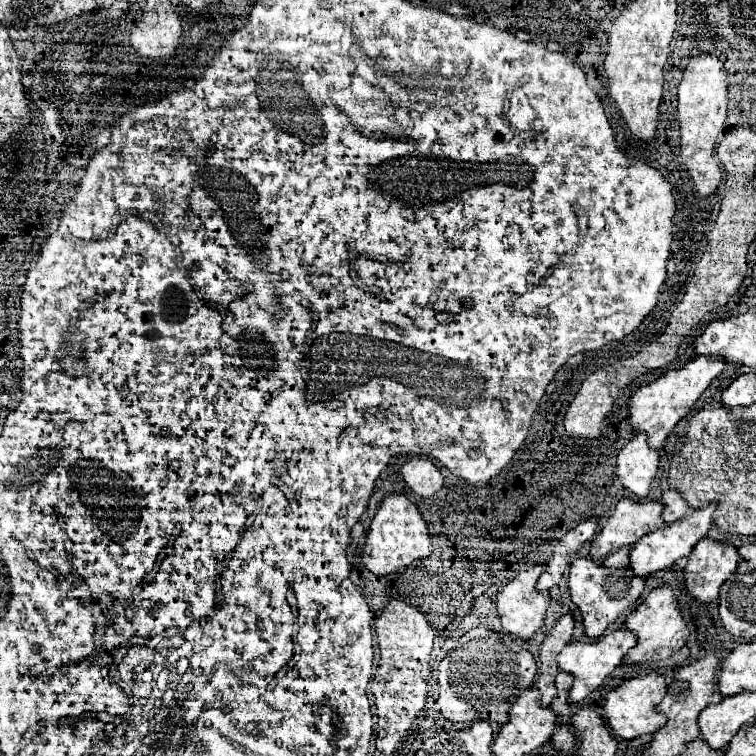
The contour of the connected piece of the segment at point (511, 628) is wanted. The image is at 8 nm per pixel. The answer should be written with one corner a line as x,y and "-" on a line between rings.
512,579
498,595
500,599
496,599
502,627
520,639
530,639
542,627
544,615
550,607
550,593
536,591
534,587
536,587
536,579
516,579
516,587
514,587
514,579

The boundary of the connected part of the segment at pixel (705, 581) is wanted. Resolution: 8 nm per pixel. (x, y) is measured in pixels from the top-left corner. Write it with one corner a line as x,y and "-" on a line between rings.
710,537
698,541
684,569
688,593
702,603
716,601
722,583
736,571
738,559
738,549
732,543
714,541

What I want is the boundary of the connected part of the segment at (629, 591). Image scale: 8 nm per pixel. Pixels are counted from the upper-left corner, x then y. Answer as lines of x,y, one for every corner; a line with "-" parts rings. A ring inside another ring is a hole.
622,547
602,563
596,563
590,557
574,559
570,565
568,587
572,601
582,613
586,635
596,639
616,621
622,611
630,609
638,601
644,591
644,579
638,579
638,575
630,571
630,547

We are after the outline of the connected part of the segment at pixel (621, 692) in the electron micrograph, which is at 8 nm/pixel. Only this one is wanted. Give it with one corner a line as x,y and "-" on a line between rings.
650,671
634,679
626,679
620,687
610,691
610,695
606,697
604,719
612,729
612,733
622,739
634,739
646,733
656,733
666,723
666,717
656,709
664,699
664,695
666,695
666,681
656,671

